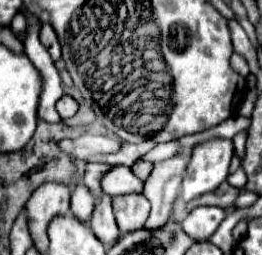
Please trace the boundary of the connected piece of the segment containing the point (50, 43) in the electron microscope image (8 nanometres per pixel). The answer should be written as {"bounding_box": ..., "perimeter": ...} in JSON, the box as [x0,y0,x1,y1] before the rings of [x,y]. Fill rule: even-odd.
{"bounding_box":[40,25,60,61],"perimeter":[[[44,25],[40,29],[40,41],[48,49],[52,61],[58,61],[60,59],[60,43],[58,43],[58,37],[56,37],[56,33],[54,33],[54,29],[50,25]]]}

